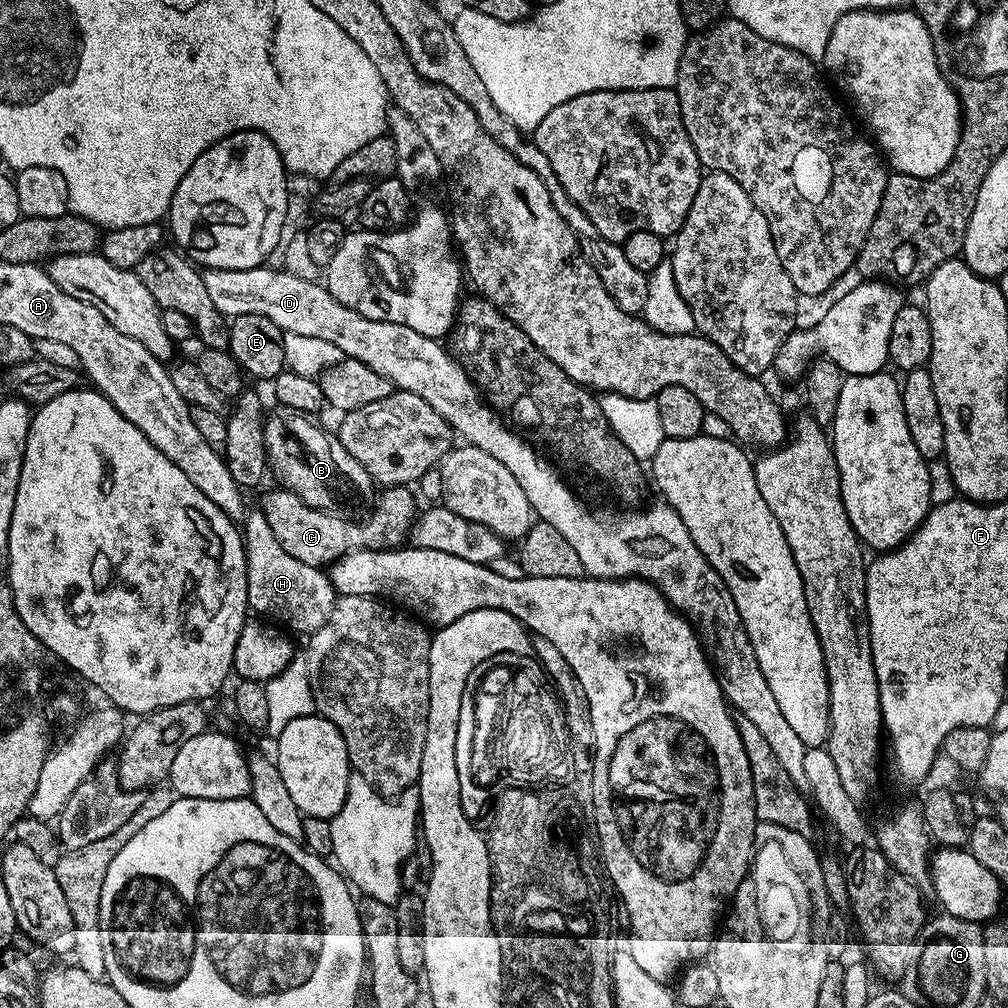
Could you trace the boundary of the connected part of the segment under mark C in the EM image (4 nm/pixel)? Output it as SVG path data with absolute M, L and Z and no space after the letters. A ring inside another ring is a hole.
M276 486L273 492L266 493L258 508L263 512L266 522L270 522L270 530L274 538L278 538L286 554L298 558L298 562L306 562L306 566L320 568L353 550L401 547L409 539L412 522L418 515L412 491L408 486L385 487L381 491L384 493L381 496L379 493L365 520L356 520L344 514L323 512L314 506L306 506L306 502L298 498L298 494L288 491L283 486Z

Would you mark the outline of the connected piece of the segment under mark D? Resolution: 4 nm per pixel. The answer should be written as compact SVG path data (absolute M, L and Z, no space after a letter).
M261 266L250 270L203 269L202 275L206 282L206 290L210 293L214 306L226 318L242 314L262 314L270 318L270 322L274 322L274 326L278 326L285 333L318 338L338 346L338 350L342 350L345 358L366 362L370 370L378 370L382 378L390 378L390 382L399 391L418 394L418 398L425 400L434 410L438 410L438 414L442 414L442 418L446 418L446 422L452 425L453 433L459 439L461 436L461 441L472 444L478 450L486 450L486 454L498 458L498 462L502 462L502 466L506 466L506 470L510 470L510 474L518 478L518 486L526 490L526 498L530 498L533 513L550 526L554 526L566 538L566 542L574 546L584 567L584 575L592 577L593 580L627 580L629 578L646 580L668 599L669 604L677 612L694 622L701 644L710 653L710 663L720 681L725 700L739 715L750 718L750 722L754 722L755 728L765 736L770 750L774 750L774 758L778 758L780 765L786 769L786 774L794 778L794 784L801 790L807 789L805 759L809 748L787 724L782 709L778 706L778 701L774 699L770 685L766 682L766 674L762 674L762 666L758 666L758 658L748 637L748 629L744 627L742 618L738 614L738 606L734 606L732 589L726 586L726 582L722 582L718 570L710 566L702 550L698 550L692 532L686 530L683 516L679 516L667 502L652 504L649 508L638 509L637 512L600 513L587 508L572 493L571 486L560 477L559 470L546 457L539 456L519 436L521 435L519 431L509 427L506 420L506 425L504 425L504 420L500 417L503 415L488 403L480 389L477 388L476 381L456 361L451 351L445 345L444 348L440 345L443 343L439 339L418 334L418 330L410 330L410 326L398 326L398 322L378 322L374 318L366 318L366 314L358 314L358 310L350 310L350 306L338 302L338 298L334 298L334 294L330 294L330 290L323 283L315 284L314 281L307 280L304 276L295 276L292 272L279 272L276 268L268 267Z

